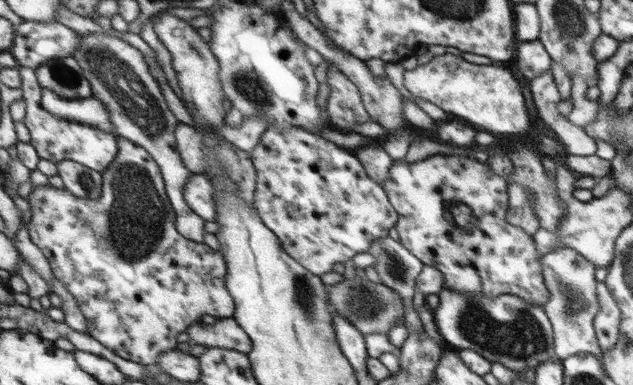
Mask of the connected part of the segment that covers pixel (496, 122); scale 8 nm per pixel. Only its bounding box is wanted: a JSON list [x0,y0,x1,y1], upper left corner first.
[404,53,531,135]

